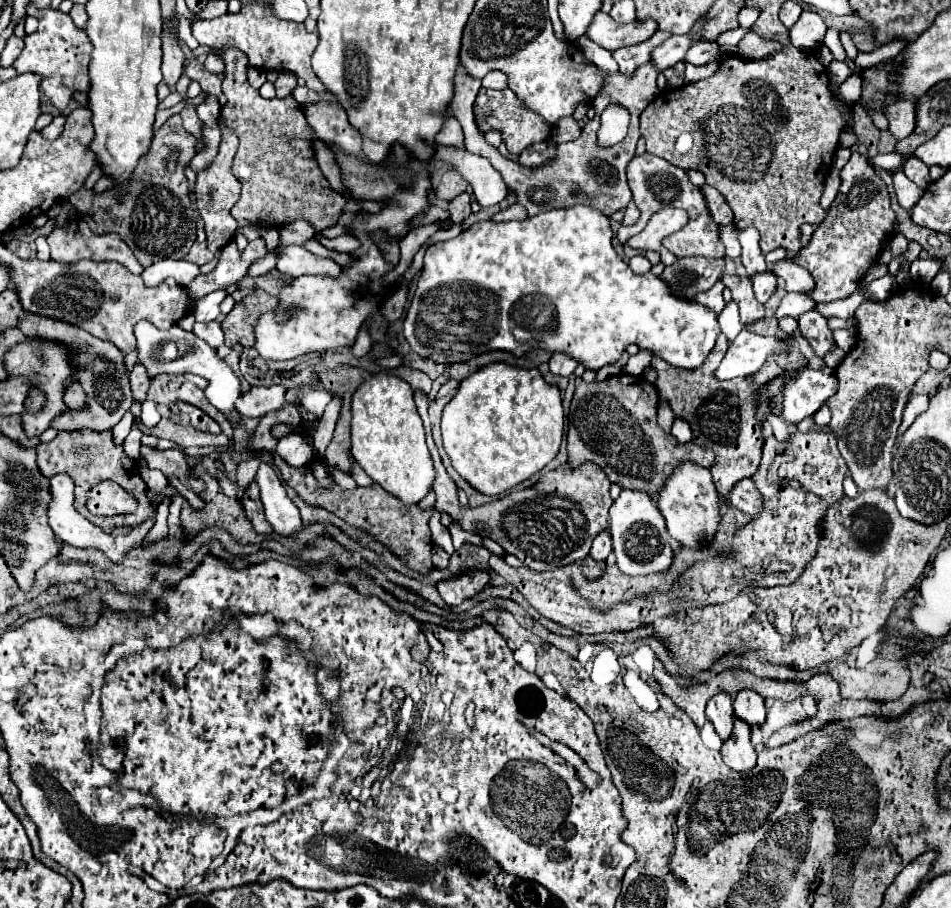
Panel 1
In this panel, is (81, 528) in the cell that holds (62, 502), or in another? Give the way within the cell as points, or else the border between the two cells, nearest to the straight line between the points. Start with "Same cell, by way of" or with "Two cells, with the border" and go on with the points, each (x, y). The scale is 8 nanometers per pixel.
Same cell, by way of (67, 516)

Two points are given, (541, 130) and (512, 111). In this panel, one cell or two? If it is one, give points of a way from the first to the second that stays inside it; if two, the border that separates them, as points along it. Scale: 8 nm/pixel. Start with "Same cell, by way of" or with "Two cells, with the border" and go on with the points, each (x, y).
Same cell, by way of (529, 116)

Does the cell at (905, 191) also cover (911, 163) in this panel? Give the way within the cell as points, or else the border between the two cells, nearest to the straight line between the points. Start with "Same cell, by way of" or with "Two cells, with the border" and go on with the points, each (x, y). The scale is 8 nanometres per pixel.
Two cells, with the border (902, 168), (904, 174), (906, 174), (906, 176), (912, 182), (914, 182), (914, 184), (917, 184), (920, 188), (922, 188), (922, 190), (925, 191)

